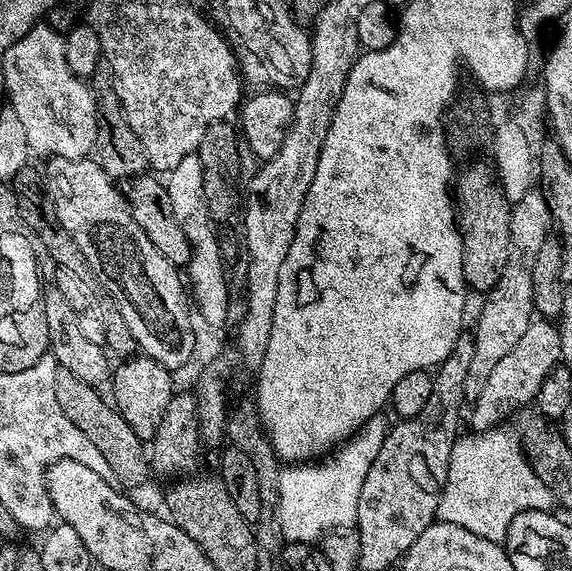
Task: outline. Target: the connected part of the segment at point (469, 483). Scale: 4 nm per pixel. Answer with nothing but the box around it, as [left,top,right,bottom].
[438,429,554,543]

